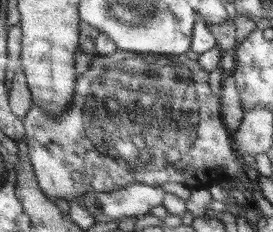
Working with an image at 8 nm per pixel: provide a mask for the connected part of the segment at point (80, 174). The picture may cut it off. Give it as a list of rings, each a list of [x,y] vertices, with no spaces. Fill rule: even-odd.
[[[117,48],[108,56],[92,57],[88,70],[76,81],[75,97],[68,112],[53,117],[33,105],[22,119],[40,190],[52,202],[58,198],[76,202],[76,198],[93,190],[120,190],[132,183],[160,186],[164,182],[180,182],[193,190],[232,180],[238,188],[244,186],[252,192],[254,186],[242,169],[242,158],[236,154],[232,136],[222,120],[220,95],[209,88],[208,75],[186,53],[142,54]]]

